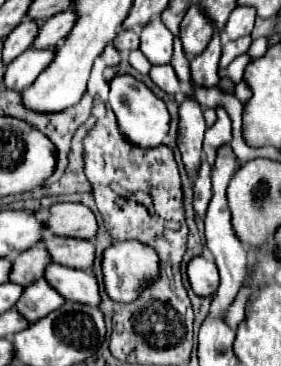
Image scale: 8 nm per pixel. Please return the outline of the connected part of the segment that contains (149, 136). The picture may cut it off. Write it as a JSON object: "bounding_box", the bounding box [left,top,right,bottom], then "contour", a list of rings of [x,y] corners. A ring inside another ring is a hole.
{"bounding_box":[109,75,169,149],"contour":[[[117,75],[111,79],[109,87],[111,87],[109,107],[113,109],[113,113],[117,117],[119,131],[127,139],[131,139],[131,143],[137,147],[149,149],[149,147],[161,145],[161,141],[165,139],[165,135],[169,131],[169,113],[167,113],[163,99],[159,99],[145,83],[137,81],[133,75]]]}

